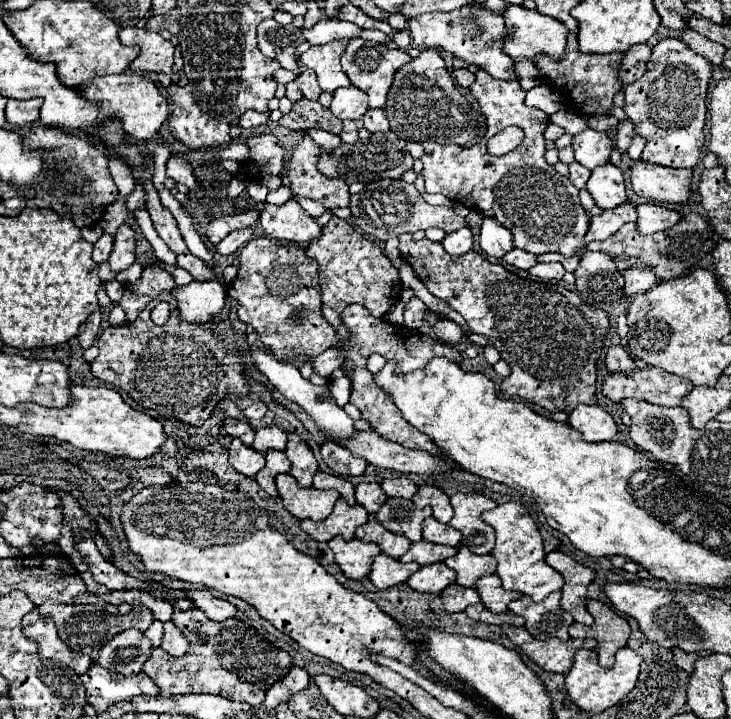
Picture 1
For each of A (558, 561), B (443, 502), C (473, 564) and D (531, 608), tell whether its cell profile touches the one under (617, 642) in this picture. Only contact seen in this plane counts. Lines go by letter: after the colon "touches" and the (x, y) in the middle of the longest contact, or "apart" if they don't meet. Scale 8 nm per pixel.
A: touches (589, 613)
B: apart
C: apart
D: touches (569, 628)

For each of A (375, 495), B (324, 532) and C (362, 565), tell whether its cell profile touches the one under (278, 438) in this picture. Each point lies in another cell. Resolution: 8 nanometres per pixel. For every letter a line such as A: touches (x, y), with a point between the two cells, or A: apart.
A: apart
B: apart
C: apart

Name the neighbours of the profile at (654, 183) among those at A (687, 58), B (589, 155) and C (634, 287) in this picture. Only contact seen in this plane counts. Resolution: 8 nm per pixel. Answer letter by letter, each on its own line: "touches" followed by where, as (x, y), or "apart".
A: touches (664, 165)
B: apart
C: apart

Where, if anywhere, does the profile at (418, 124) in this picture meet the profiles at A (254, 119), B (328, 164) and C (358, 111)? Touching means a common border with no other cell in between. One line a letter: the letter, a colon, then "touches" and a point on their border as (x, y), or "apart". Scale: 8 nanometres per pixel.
A: apart
B: touches (398, 136)
C: apart

